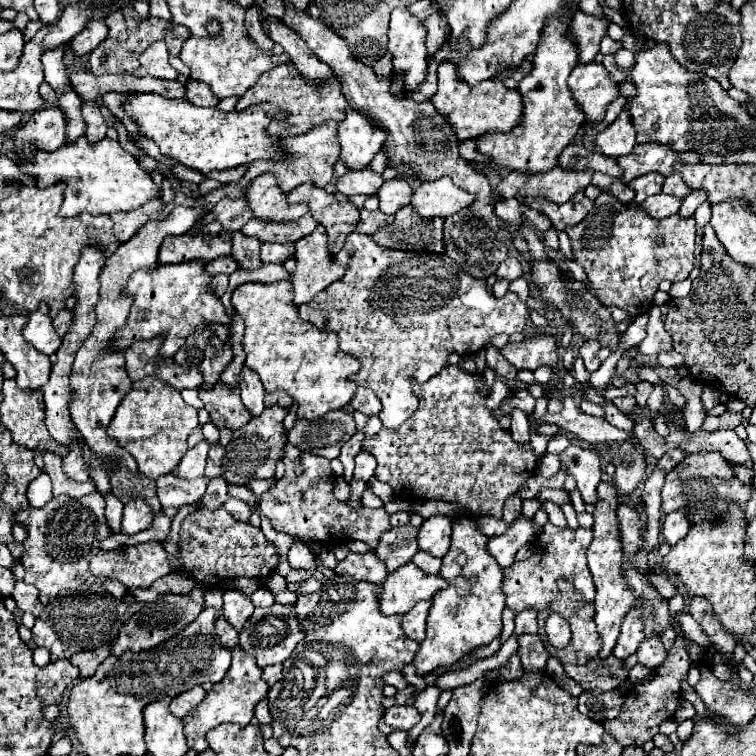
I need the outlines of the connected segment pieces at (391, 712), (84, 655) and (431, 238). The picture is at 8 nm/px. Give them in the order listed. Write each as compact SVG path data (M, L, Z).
M403 704L403 706L393 706L387 708L385 712L385 722L397 730L409 730L421 720L421 714L417 712L415 706Z
M101 646L97 650L89 650L89 652L79 652L75 656L71 656L71 664L79 666L81 670L81 678L91 678L97 670L97 666L109 656L109 646Z
M411 208L399 210L389 226L379 228L371 238L385 248L413 252L443 252L443 220L423 220Z

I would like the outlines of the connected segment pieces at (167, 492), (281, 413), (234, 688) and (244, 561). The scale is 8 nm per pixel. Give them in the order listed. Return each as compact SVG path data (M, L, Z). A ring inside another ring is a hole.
M166 474L160 476L156 482L156 494L159 500L167 500L169 506L185 506L185 504L195 504L201 500L207 488L207 478L199 480L179 480L177 476Z
M273 406L273 408L265 408L263 412L265 414L251 418L243 428L235 430L233 438L225 446L221 468L223 468L223 478L227 480L227 484L245 486L249 480L255 480L255 478L269 480L275 476L275 462L277 458L283 456L283 448L287 442L287 436L283 432L283 418L287 414L287 408Z
M235 648L233 652L233 662L231 668L227 672L227 676L217 682L205 696L205 700L201 704L195 706L195 710L191 710L185 718L183 718L184 733L187 745L195 752L205 752L207 750L207 740L205 734L213 728L217 728L223 722L231 722L231 724L241 724L247 726L249 720L253 718L253 708L255 704L265 698L269 692L267 682L261 678L261 668L255 664L255 660L251 660L251 656L247 656L241 648Z
M201 506L199 510L191 512L181 522L181 536L179 536L179 560L181 568L187 570L199 584L215 586L225 580L233 580L239 576L263 580L277 570L279 554L273 542L265 538L261 528L251 526L249 522L239 522L223 508L209 510Z

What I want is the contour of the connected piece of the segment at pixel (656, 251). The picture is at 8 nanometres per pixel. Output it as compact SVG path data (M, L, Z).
M601 194L593 210L577 226L567 226L573 260L583 266L589 286L597 292L599 302L617 306L629 316L647 314L653 306L653 294L661 280L685 280L693 270L695 220L669 216L651 220L643 212L631 212L629 206L611 194Z

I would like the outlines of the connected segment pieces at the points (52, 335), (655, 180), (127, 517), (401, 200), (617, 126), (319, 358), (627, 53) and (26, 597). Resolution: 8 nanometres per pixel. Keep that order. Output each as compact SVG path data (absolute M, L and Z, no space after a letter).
M39 304L35 312L29 314L29 320L23 328L23 336L31 342L39 352L51 356L61 348L61 338L51 326L51 316L47 304Z
M645 174L645 176L635 178L629 186L635 190L635 204L641 204L647 196L661 192L663 176L659 176L659 174Z
M131 500L129 504L125 504L123 510L123 522L121 522L121 532L131 536L137 534L141 530L147 530L153 522L151 516L151 508L147 504L143 504L141 500Z
M393 178L379 188L377 196L379 196L379 202L381 202L381 206L379 206L381 212L383 214L395 214L399 208L409 204L413 190L403 178Z
M623 108L619 118L607 130L597 134L595 144L609 158L619 158L633 152L637 142L635 142L635 130L631 128L631 120L627 120L627 108Z
M279 280L273 284L259 284L259 282L249 282L239 286L233 296L231 296L231 304L235 308L235 312L243 318L245 322L245 334L243 334L243 350L247 354L245 366L251 368L253 372L259 374L265 392L287 392L293 402L297 404L297 418L305 418L305 420L317 420L323 418L327 412L339 410L345 404L349 404L349 400L355 394L357 384L351 380L351 374L359 370L359 362L341 352L337 346L337 336L323 332L307 322L301 322L297 316L297 308L291 304L291 280Z
M622 48L615 55L617 67L622 71L630 71L635 63L635 55L632 51Z
M17 582L15 588L13 588L13 594L11 594L17 602L17 608L21 612L31 612L33 616L39 616L43 612L43 604L39 602L39 596L37 596L37 588L31 586L31 584L25 584L25 582Z

